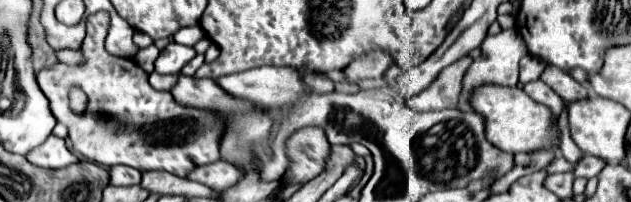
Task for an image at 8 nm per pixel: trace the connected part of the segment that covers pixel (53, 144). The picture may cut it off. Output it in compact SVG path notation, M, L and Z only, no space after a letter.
M49 136L47 142L43 142L43 146L35 148L35 150L31 150L31 154L27 154L27 160L39 168L59 170L69 164L75 164L79 158L67 148L63 138Z

